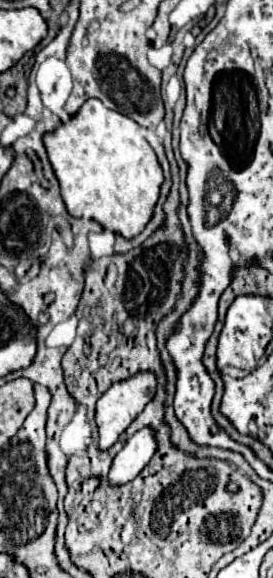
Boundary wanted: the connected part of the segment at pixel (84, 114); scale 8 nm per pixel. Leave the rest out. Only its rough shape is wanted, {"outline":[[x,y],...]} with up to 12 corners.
{"outline":[[89,98],[43,144],[71,216],[135,238],[163,170]]}

